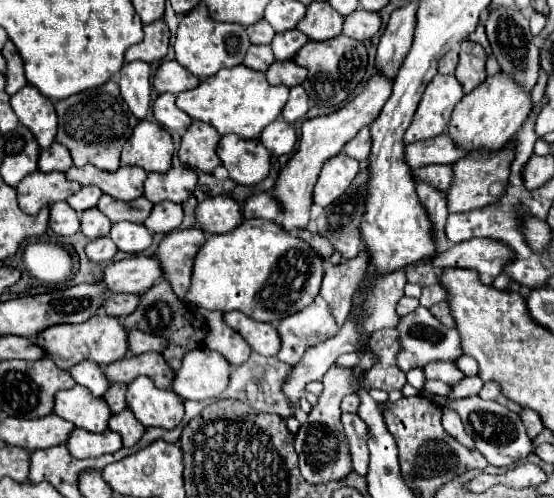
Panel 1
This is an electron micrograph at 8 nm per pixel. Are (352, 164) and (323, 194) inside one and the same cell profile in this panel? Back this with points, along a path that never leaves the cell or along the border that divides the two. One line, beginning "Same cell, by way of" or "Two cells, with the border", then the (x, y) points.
Same cell, by way of (337, 180)

